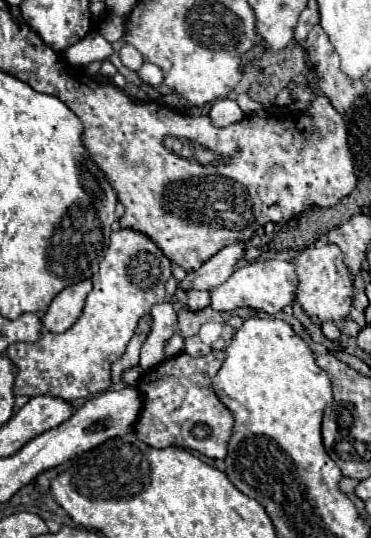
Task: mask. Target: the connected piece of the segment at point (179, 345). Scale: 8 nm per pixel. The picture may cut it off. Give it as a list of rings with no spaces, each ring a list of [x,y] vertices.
[[[176,333],[168,343],[166,343],[166,357],[170,359],[170,357],[176,357],[176,355],[180,355],[182,351],[184,351],[184,339]]]

